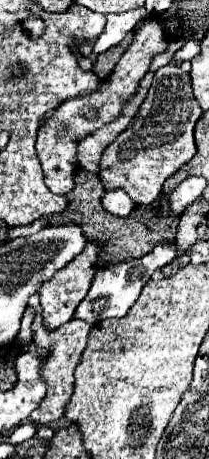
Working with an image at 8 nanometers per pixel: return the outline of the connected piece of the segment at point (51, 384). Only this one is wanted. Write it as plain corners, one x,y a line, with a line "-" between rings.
34,293
28,300
28,307
36,311
34,323
32,323
32,343
40,349
48,349
48,357
42,359
40,371
42,371
42,379
46,379
46,397
42,399
42,403
30,413
30,421
34,425
48,425
52,421
58,421
64,415
64,405
70,401
72,395
72,387
74,387
74,367
80,363
80,355
86,347
86,337
92,329
90,323
80,321
80,319
70,319
68,323
64,323
62,327
48,331
44,327
43,318
41,315
41,305
38,293

